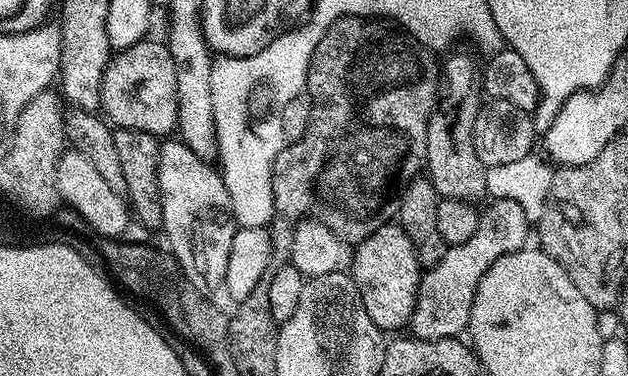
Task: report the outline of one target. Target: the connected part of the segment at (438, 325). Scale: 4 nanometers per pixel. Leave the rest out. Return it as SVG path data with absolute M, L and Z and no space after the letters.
M512 199L491 200L487 209L481 210L476 232L468 243L449 246L440 263L429 266L418 282L418 298L414 304L414 314L410 317L409 332L419 341L435 341L458 337L467 332L472 315L472 299L484 271L509 253L527 244L526 236L531 236L532 223L524 215L519 203Z

